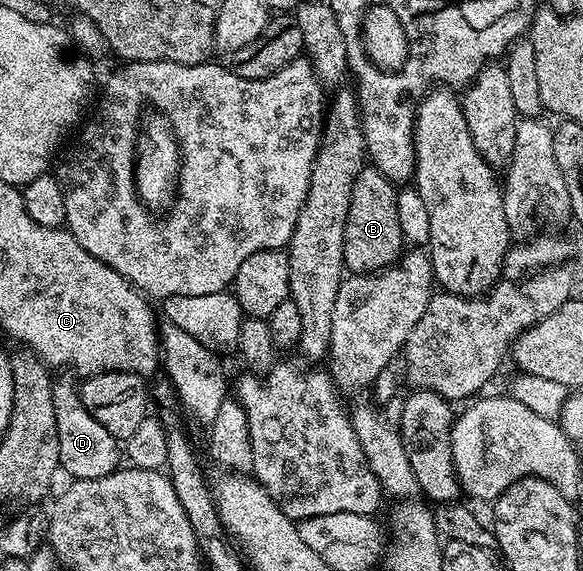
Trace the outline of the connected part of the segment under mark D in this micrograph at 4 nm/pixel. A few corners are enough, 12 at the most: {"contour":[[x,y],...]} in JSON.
{"contour":[[54,380],[61,469],[74,481],[123,465],[117,438]]}

